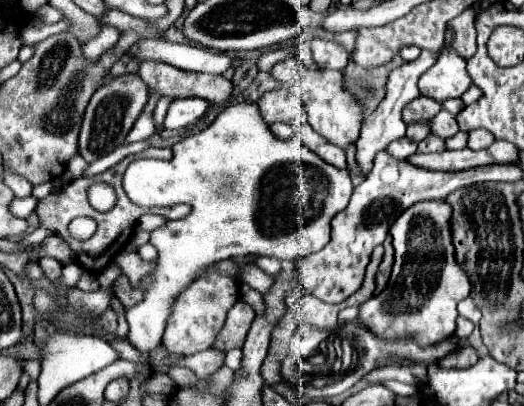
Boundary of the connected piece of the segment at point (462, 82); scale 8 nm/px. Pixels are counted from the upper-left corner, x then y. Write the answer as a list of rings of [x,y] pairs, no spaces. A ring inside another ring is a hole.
[[[444,52],[438,62],[422,74],[418,88],[420,94],[432,96],[438,102],[446,98],[460,98],[472,86],[472,78],[466,70],[466,60],[456,56],[454,52]]]

